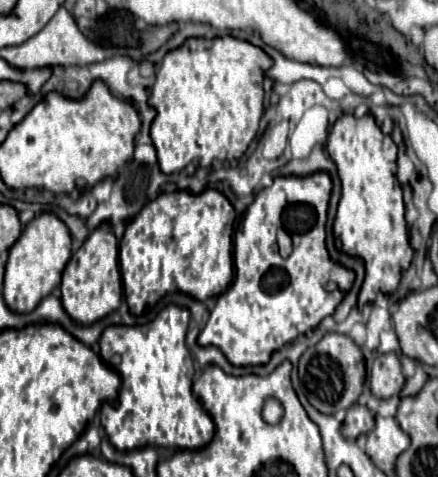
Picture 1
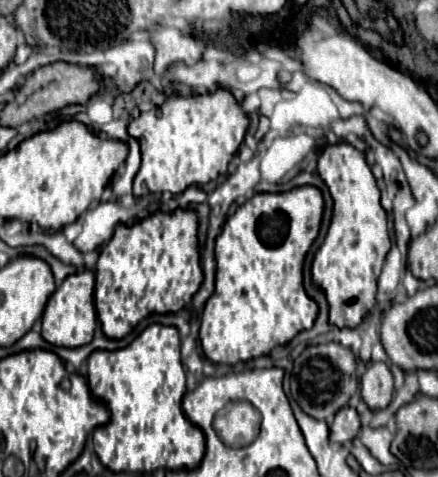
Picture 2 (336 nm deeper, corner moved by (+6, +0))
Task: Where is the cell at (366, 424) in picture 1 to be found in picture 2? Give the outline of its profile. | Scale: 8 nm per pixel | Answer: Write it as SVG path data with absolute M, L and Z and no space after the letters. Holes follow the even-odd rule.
M342 407L336 413L334 423L330 427L330 443L346 445L358 435L358 431L360 431L360 417L358 417L356 409Z

